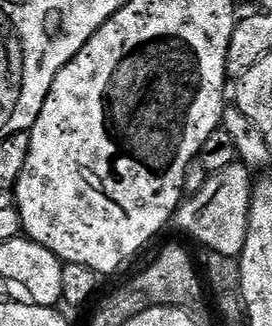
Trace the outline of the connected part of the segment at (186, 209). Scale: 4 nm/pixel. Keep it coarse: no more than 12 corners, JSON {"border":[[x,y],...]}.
{"border":[[253,172],[208,175],[174,223],[204,249],[245,246]]}

